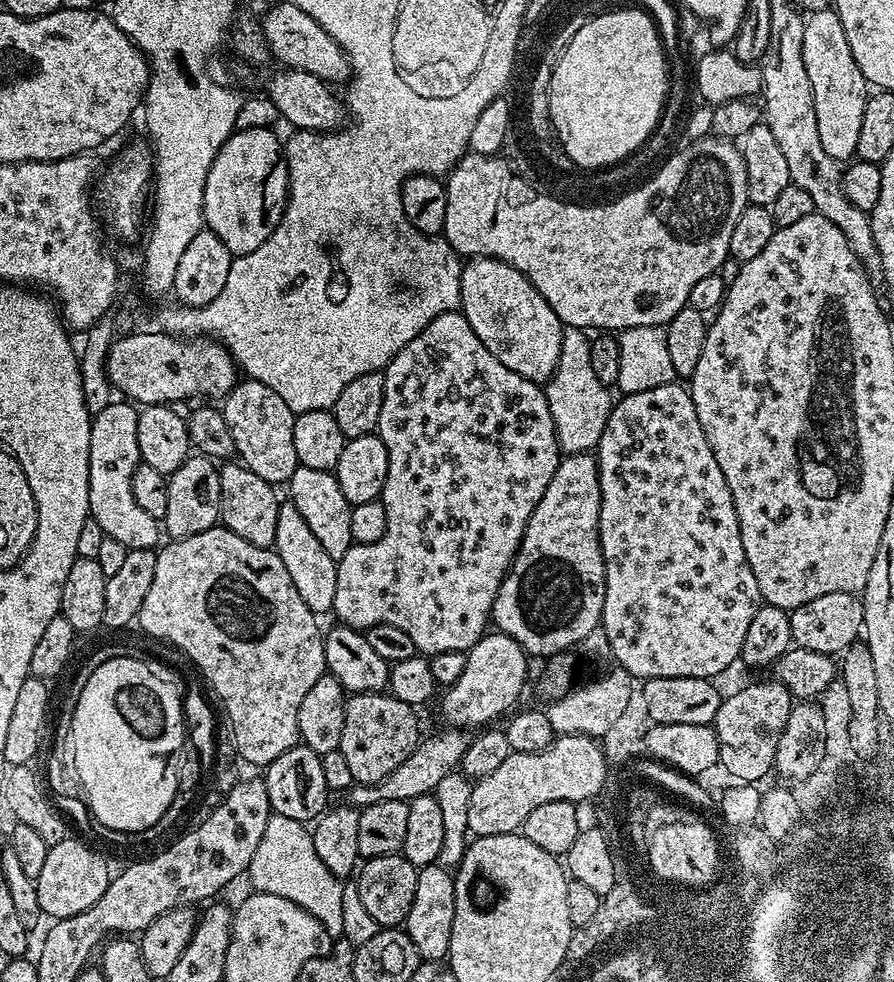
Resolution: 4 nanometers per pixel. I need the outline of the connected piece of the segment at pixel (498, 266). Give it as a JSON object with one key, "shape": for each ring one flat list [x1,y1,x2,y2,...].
{"shape":[[489,256,469,259,460,269,460,306,466,322,482,338,482,346,514,374,547,382,556,372,564,341,565,325,550,310,550,302,514,266]]}

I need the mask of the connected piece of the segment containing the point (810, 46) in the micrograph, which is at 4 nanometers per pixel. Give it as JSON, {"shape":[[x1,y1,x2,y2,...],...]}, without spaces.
{"shape":[[831,7,813,12,805,19,802,60,806,62,806,75,810,77,810,90,814,94,818,135,822,138,822,150,841,162,851,161,856,156,863,111,870,95,870,85,858,62,854,62,854,54,850,54,851,45,846,42,840,15]]}

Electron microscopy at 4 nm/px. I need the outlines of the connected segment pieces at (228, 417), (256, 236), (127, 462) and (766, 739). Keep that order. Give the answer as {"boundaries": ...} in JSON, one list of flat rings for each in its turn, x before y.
{"boundaries":[[[243,379,223,397,221,412,227,429,231,432,232,445,241,463,268,484,286,484,299,468,294,449,294,420,296,414,270,386,257,380]],[[271,127,242,129,232,133,227,142,221,144,218,158,212,159,210,174,206,174,206,194,204,195,204,222,207,231,218,234,222,242,226,242,226,250,230,250,233,257,245,256,279,226,284,206,288,203,288,164,284,160,284,145,281,137,276,137]],[[120,403,124,404,108,404,97,416,95,413,91,417,88,510,91,520,98,522,104,535,114,538,114,542,122,542,128,549,155,549,161,543,161,525,134,502,134,490,130,488,134,470,141,464,137,433,139,411,135,403]],[[776,678,764,680,761,684,748,684,737,690,733,696,725,695,718,706,714,727,718,734,719,767,725,768,736,782,760,782,769,771,773,771,778,750,778,738,786,730,786,718,794,697,786,685]]]}

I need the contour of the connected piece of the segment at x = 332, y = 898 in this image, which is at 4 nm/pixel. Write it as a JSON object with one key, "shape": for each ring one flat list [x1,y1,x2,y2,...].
{"shape":[[269,815,266,830,262,830,262,842,258,842,258,850,254,850,254,858,250,858,248,863,246,880,253,884,251,887,257,892,289,899,308,911,320,920,332,938,341,935,344,884,341,877,326,870,322,858,318,858,314,850,312,833,303,823,294,818]]}

